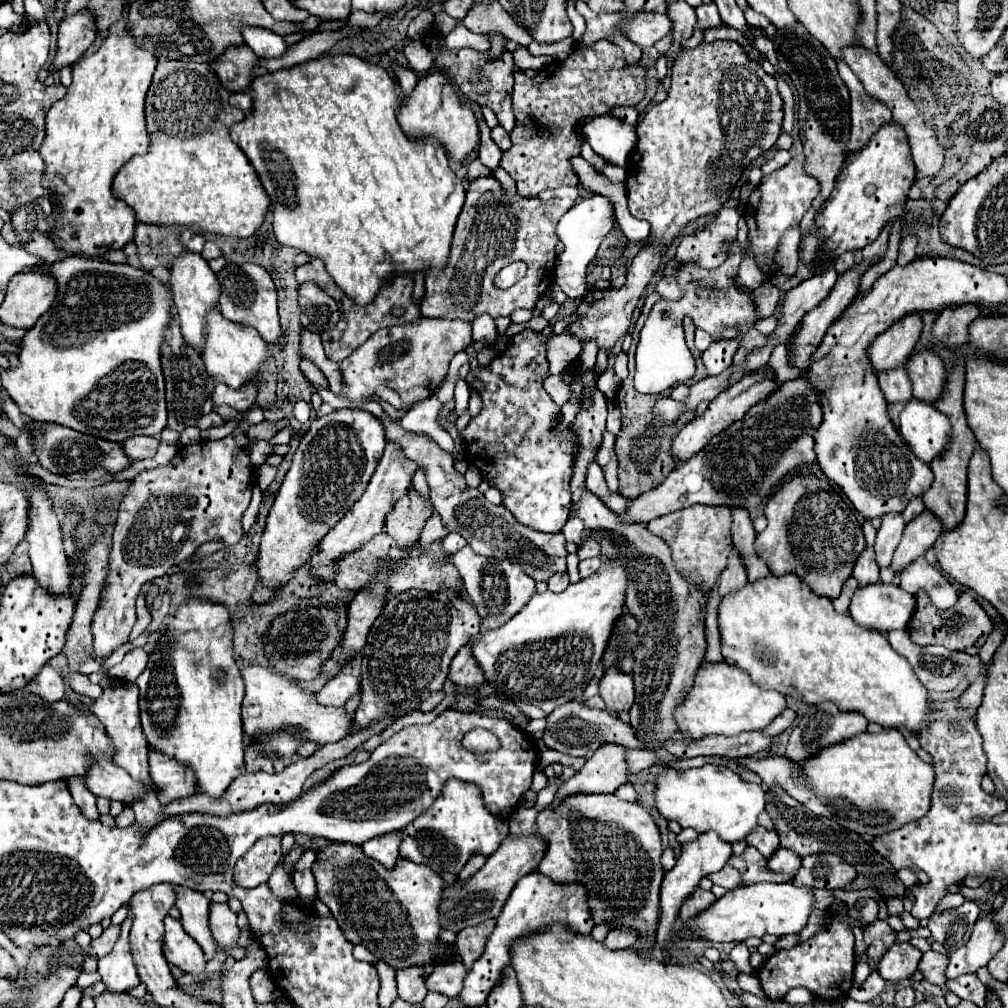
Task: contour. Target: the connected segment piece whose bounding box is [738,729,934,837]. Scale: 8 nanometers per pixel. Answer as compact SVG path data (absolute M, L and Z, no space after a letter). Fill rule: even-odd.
M884 729L880 733L860 733L850 737L850 741L842 741L836 745L828 745L826 749L820 749L814 757L808 761L802 761L800 765L786 759L786 757L764 757L764 759L740 759L738 765L744 769L756 773L768 787L778 785L790 797L794 797L798 803L802 803L812 813L818 813L820 817L836 819L842 827L856 831L856 833L868 833L870 837L878 837L884 833L890 833L910 821L916 821L926 815L930 809L930 789L934 785L934 769L930 763L924 763L906 743L900 731L896 729ZM836 805L840 805L840 813L836 813Z

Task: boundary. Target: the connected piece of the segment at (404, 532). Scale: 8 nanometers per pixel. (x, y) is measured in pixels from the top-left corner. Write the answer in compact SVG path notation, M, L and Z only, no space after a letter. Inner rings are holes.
M410 487L406 495L394 501L392 511L386 515L384 531L392 535L400 547L412 545L420 537L420 531L430 515L430 503L416 493L414 487Z

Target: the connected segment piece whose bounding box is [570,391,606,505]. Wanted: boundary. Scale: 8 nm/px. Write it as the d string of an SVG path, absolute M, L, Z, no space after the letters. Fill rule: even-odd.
M594 391L594 405L576 415L570 427L578 437L578 455L572 477L572 505L576 505L586 491L586 473L590 463L596 461L596 453L602 445L602 435L606 431L606 397L600 391Z

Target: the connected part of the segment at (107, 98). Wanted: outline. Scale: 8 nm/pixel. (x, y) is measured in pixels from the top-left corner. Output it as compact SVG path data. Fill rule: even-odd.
M108 35L94 55L80 59L72 67L72 85L68 87L66 97L56 101L48 111L46 137L40 147L40 155L46 165L42 185L54 195L54 201L58 203L62 215L58 219L60 225L48 225L42 210L38 209L38 230L52 239L56 249L72 255L98 257L106 249L122 249L134 239L136 213L132 207L112 195L112 179L118 169L134 155L144 155L148 151L150 141L144 123L144 99L152 83L156 63L158 59L154 57L154 53L138 49L136 41L130 35Z

